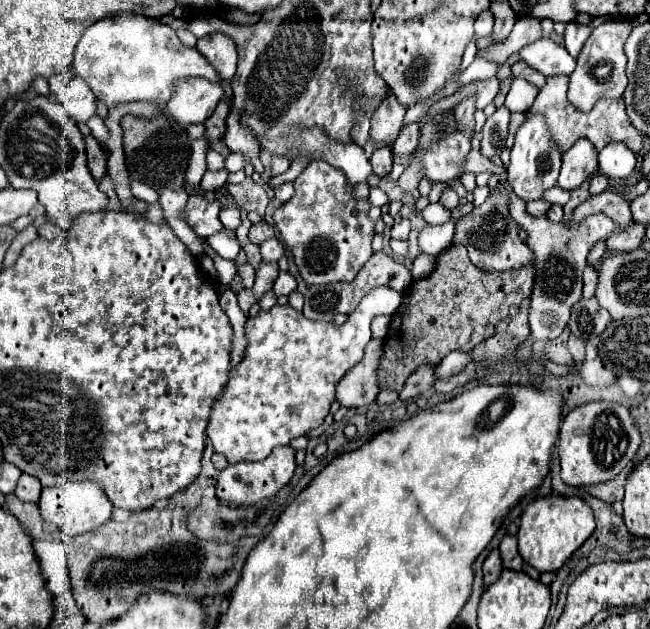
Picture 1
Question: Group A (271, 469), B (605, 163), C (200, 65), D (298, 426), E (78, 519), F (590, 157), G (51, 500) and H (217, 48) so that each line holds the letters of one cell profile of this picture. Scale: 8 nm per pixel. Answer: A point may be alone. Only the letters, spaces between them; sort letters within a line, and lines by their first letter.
A
B
C
D
E G
F
H

